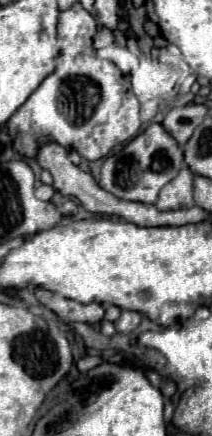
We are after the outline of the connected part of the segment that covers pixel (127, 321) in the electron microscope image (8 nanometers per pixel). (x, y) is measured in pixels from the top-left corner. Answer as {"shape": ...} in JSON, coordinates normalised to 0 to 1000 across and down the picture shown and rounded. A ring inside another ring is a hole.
{"shape":[[[571,713],[561,732],[542,736],[552,764],[627,764],[665,741],[665,722],[646,713]]]}

